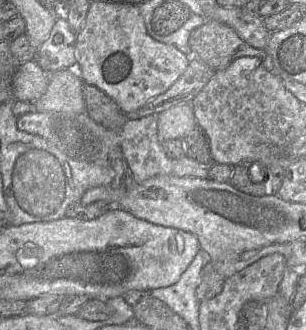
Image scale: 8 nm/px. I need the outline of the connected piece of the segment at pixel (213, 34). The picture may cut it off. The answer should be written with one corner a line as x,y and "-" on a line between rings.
207,19
190,35
191,57
207,64
214,72
226,69
234,60
241,57
255,57
275,75
270,65
270,57
265,49
257,49
247,44
230,26

